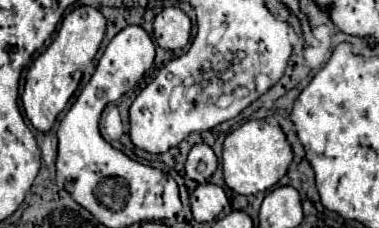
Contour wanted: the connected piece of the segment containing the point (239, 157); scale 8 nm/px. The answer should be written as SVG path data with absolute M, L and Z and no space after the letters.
M250 120L242 124L238 130L230 132L224 140L224 182L230 190L250 196L258 192L266 192L272 188L288 170L292 162L292 148L286 142L284 132L278 126L272 126L264 120Z

